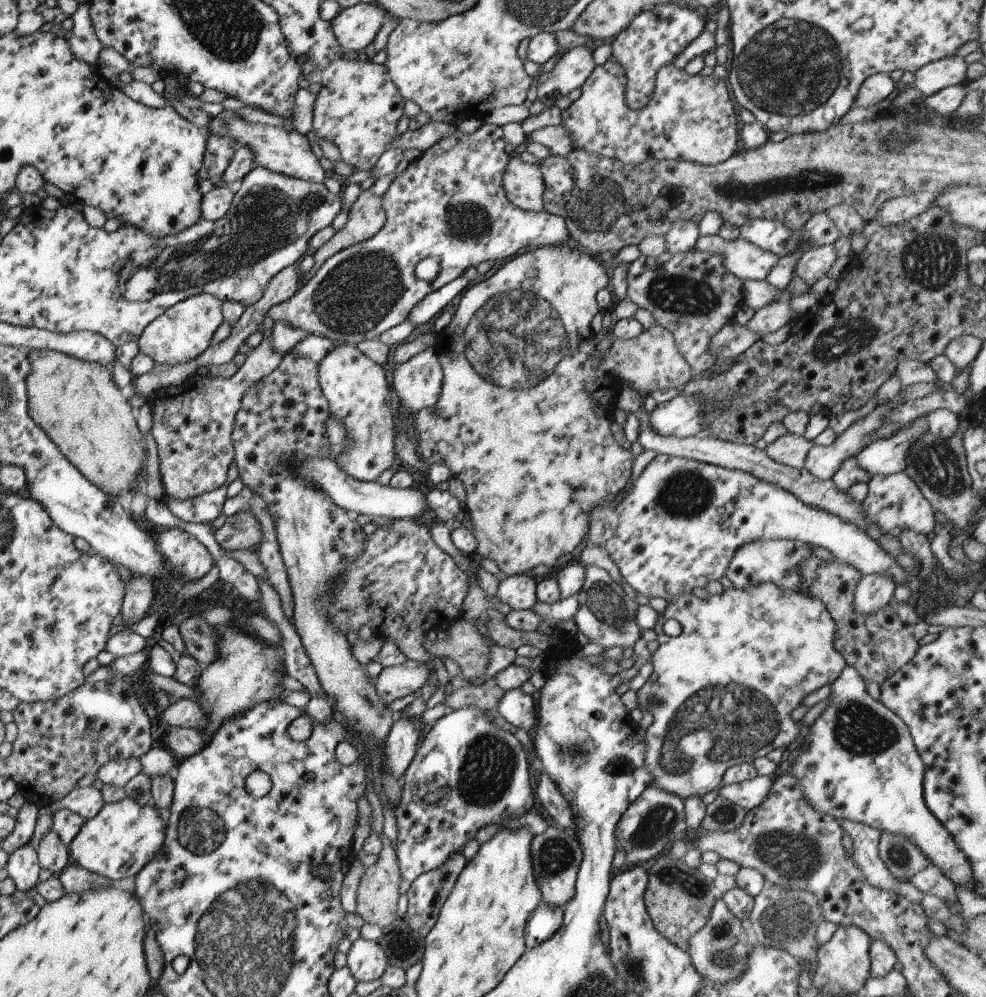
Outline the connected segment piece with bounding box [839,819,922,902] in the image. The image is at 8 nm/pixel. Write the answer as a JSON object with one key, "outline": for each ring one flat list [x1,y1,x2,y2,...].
{"outline":[[839,821,840,828,845,831,853,843,851,857,861,870,864,880,877,889,903,896,907,901,921,901,922,893,911,883,899,883,892,877,891,872,883,865,878,856,880,832,875,828,847,821]]}

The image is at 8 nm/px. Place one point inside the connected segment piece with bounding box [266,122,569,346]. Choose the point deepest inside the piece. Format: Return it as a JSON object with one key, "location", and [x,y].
{"location":[448,204]}

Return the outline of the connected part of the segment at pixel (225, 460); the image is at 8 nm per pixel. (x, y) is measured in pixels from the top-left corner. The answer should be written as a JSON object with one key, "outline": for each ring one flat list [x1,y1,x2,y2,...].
{"outline":[[265,334,252,344,245,362,230,378,213,378,202,371,178,386,161,390,148,402,153,422,150,433,157,445,163,496,184,500,216,490,225,483,234,454,232,425,243,394,275,370,281,360,282,356,273,350]]}

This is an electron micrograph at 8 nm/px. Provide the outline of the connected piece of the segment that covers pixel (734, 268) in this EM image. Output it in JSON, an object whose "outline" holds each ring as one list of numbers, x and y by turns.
{"outline":[[698,236,694,249,724,258,724,268,741,281,763,281,780,260,775,254,742,239,725,242,719,236]]}

